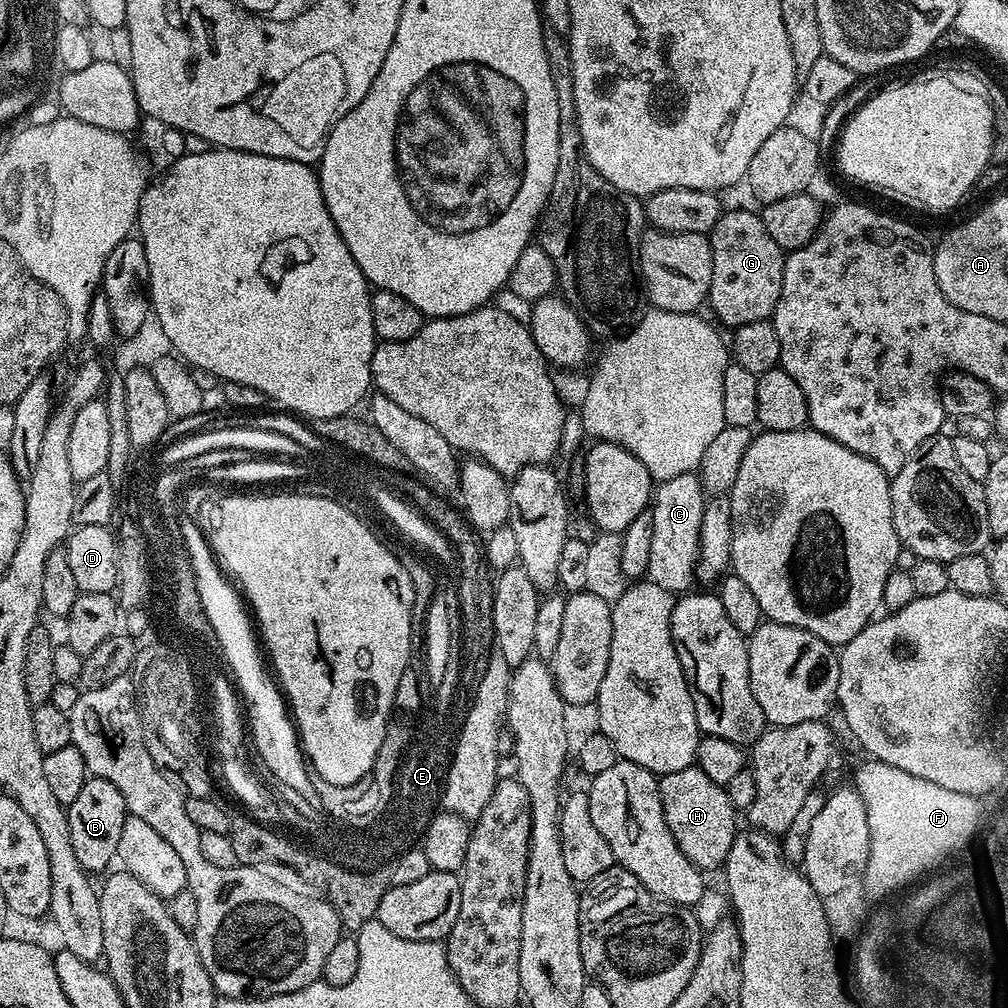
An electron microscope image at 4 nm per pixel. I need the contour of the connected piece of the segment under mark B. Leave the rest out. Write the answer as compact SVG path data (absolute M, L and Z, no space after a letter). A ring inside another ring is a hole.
M89 775L82 791L78 793L78 798L74 798L74 802L67 805L66 811L70 842L74 842L74 854L78 854L78 862L88 874L104 871L107 873L108 863L117 859L118 838L122 838L122 826L129 818L122 790L118 790L114 782L106 782L106 778Z

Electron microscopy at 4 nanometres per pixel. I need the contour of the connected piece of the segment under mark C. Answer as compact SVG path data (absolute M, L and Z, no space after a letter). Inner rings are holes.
M691 472L673 480L665 480L655 489L650 504L654 538L650 538L650 560L646 576L653 584L662 586L662 590L684 594L693 587L705 503L706 493L700 485L700 477Z

